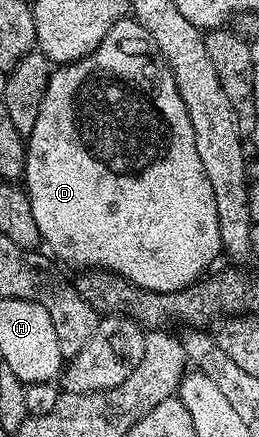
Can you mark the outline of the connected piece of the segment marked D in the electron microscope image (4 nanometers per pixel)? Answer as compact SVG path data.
M135 18L120 20L89 56L72 64L61 64L49 75L32 132L26 137L22 184L30 198L30 210L34 210L34 222L38 222L41 241L52 247L51 255L57 261L77 264L80 270L104 269L134 282L147 292L176 292L199 281L209 271L207 268L216 255L221 255L218 206L214 206L214 190L210 190L210 178L206 178L202 158L198 158L198 146L194 146L194 126L190 126L186 102L182 102L168 61Z

